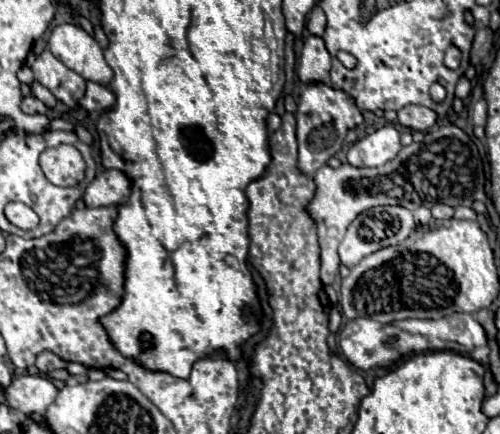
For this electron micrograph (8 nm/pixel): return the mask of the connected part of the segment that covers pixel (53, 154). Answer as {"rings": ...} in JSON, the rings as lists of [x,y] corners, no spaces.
{"rings":[[[75,146],[45,150],[39,156],[43,174],[55,186],[77,186],[85,178],[85,160]]]}

